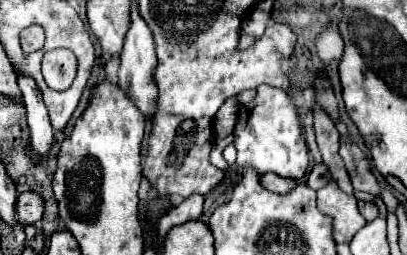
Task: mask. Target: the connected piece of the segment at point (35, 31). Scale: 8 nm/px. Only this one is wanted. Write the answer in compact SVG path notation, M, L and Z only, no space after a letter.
M32 25L20 33L20 40L23 52L30 54L41 49L45 42L45 33L41 26Z

